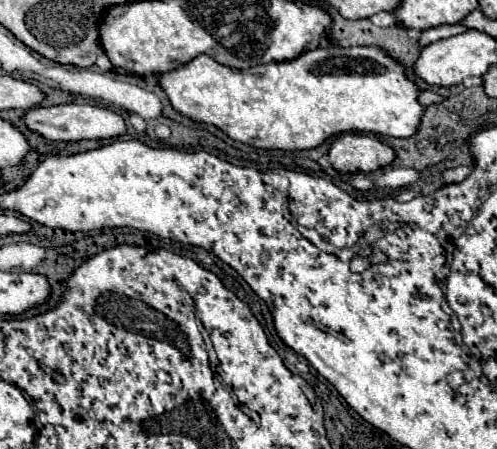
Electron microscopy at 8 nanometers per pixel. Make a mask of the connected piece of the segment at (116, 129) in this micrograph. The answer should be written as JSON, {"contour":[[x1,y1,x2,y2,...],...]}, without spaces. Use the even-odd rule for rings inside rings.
{"contour":[[55,105,55,107,35,107,27,111,23,117,25,125,43,135,49,141,81,141,81,139,109,139,109,137,119,137,125,135,125,121,119,113,97,107,97,105]]}

